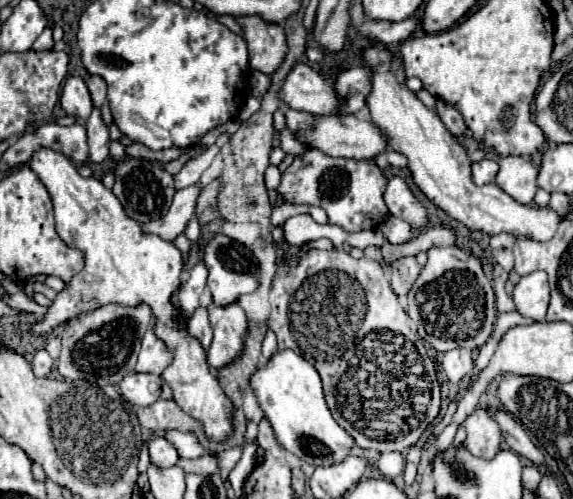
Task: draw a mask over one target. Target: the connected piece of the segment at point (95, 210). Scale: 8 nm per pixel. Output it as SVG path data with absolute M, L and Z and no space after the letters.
M40 149L32 155L30 167L40 177L52 197L56 233L68 247L84 253L84 269L66 283L66 287L56 295L40 321L20 323L20 331L30 335L48 335L62 323L80 317L82 313L90 313L90 309L98 309L98 305L118 303L130 307L146 303L152 309L156 337L162 339L174 355L172 363L164 369L162 379L172 389L176 405L202 425L204 435L210 441L226 441L226 437L230 437L230 429L234 429L234 425L230 425L230 413L234 413L234 403L218 385L218 377L212 375L206 363L206 351L202 349L202 343L190 337L188 325L180 309L172 301L174 293L182 285L180 249L172 241L162 241L162 237L146 233L142 229L142 223L126 215L122 203L102 181L94 177L82 177L72 161L62 153L52 149Z

